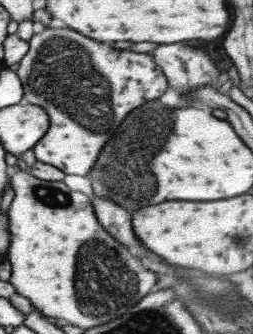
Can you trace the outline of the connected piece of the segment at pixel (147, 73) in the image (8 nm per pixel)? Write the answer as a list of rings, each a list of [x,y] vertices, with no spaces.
[[[42,28],[36,30],[27,41],[28,51],[18,61],[16,76],[22,85],[21,101],[42,107],[48,114],[46,133],[32,146],[36,160],[54,166],[68,175],[88,175],[100,153],[106,139],[112,135],[112,129],[138,105],[150,99],[158,99],[166,90],[166,79],[162,71],[152,63],[150,55],[116,51],[110,45],[96,43],[74,31],[64,28]]]

